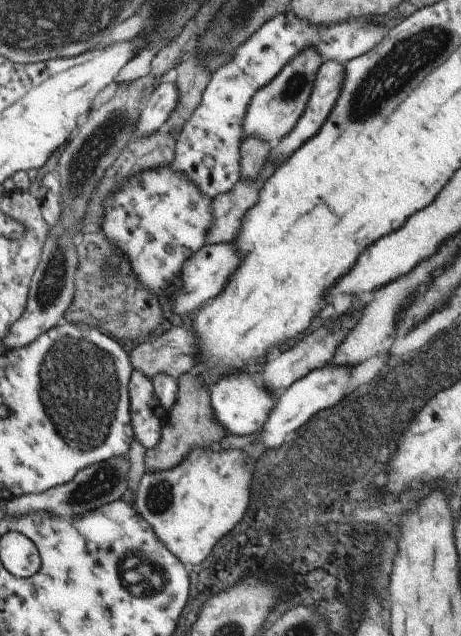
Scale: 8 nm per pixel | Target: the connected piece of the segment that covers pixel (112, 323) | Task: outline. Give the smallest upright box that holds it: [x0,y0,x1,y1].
[63,230,164,340]

